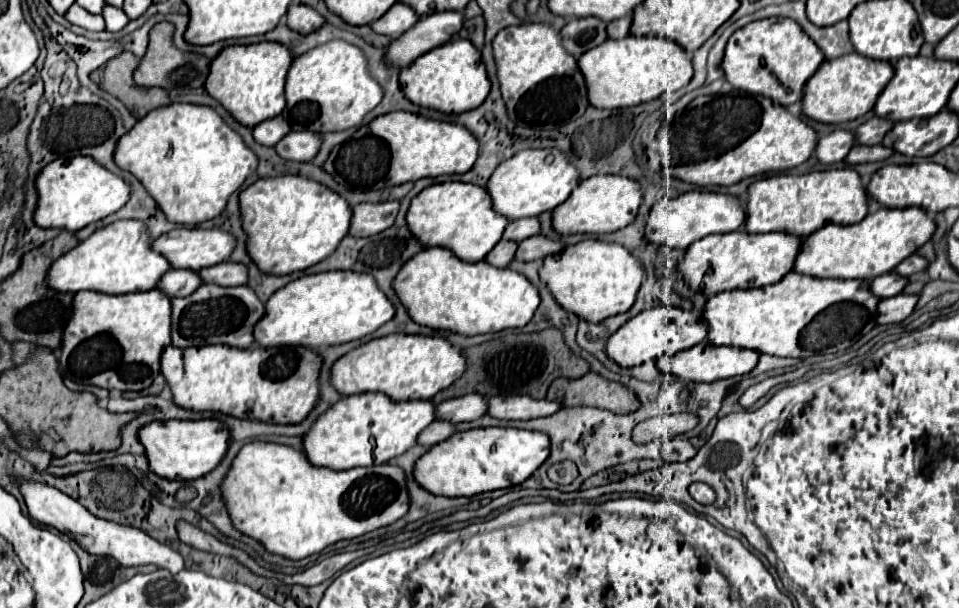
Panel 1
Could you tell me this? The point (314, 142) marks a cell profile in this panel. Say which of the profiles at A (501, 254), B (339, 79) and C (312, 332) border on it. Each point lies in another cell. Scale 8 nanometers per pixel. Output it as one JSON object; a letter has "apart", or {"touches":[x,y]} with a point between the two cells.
{"A":"apart","B":{"touches":[306,130]},"C":"apart"}

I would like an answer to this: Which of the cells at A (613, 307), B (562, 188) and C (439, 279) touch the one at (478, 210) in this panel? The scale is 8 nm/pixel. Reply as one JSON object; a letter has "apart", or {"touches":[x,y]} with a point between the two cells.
{"A":"apart","B":{"touches":[492,208]},"C":{"touches":[453,253]}}

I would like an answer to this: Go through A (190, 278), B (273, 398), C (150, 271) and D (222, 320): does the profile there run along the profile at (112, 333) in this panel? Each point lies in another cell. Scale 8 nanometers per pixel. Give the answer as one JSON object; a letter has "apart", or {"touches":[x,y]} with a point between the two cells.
{"A":{"touches":[163,293]},"B":{"touches":[160,358]},"C":{"touches":[111,293]},"D":{"touches":[170,321]}}

